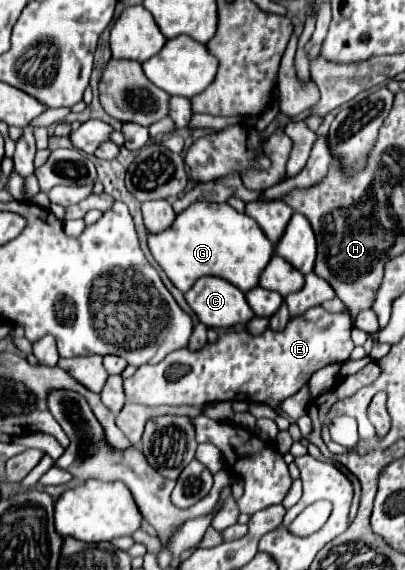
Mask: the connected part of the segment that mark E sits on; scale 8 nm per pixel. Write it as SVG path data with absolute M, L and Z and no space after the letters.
M312 307L298 317L290 317L286 329L278 333L274 333L272 329L266 329L262 335L250 335L248 331L222 333L218 335L216 343L206 343L198 351L190 351L188 347L184 347L166 355L156 365L138 367L136 373L124 381L126 399L130 403L142 405L206 405L212 401L248 401L278 409L284 399L292 397L306 385L312 373L316 373L326 365L342 363L350 357L354 349L350 331L352 323L348 313L332 315L326 313L322 307Z

